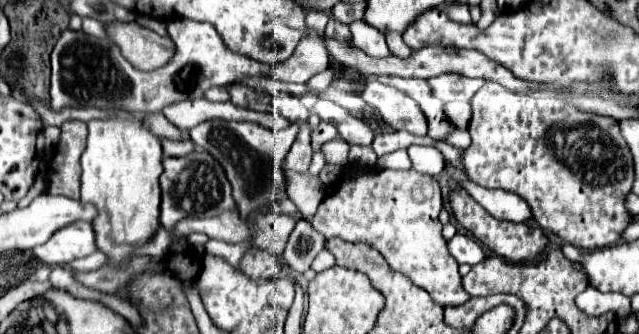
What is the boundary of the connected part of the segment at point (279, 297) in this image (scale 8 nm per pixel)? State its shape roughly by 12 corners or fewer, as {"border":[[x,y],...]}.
{"border":[[276,279],[276,293],[270,305],[290,309],[294,301],[294,283]]}

